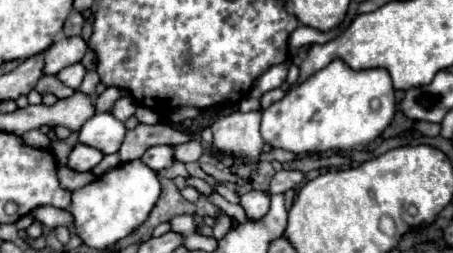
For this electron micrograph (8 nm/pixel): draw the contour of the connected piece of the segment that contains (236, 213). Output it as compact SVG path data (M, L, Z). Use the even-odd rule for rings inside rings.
M213 191L209 196L206 197L211 203L222 209L229 217L237 221L238 223L243 223L247 220L245 216L245 211L240 206L240 204L231 204L226 199L221 197L216 191Z

